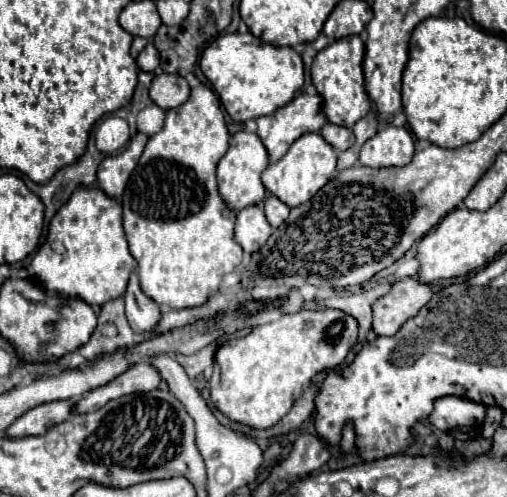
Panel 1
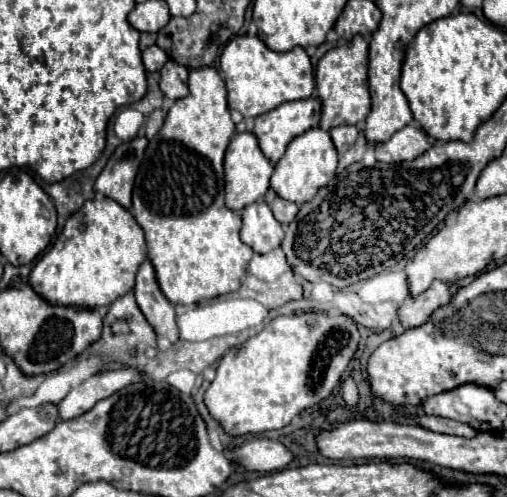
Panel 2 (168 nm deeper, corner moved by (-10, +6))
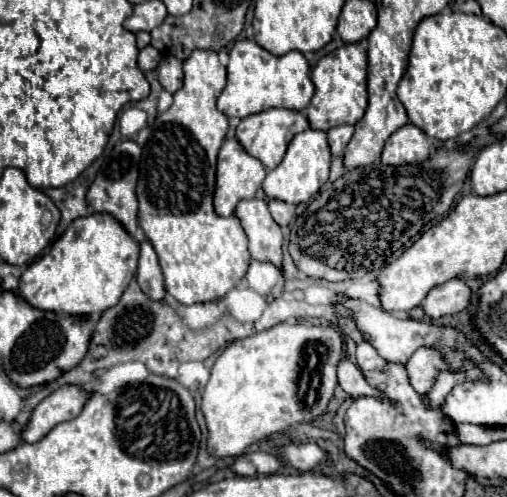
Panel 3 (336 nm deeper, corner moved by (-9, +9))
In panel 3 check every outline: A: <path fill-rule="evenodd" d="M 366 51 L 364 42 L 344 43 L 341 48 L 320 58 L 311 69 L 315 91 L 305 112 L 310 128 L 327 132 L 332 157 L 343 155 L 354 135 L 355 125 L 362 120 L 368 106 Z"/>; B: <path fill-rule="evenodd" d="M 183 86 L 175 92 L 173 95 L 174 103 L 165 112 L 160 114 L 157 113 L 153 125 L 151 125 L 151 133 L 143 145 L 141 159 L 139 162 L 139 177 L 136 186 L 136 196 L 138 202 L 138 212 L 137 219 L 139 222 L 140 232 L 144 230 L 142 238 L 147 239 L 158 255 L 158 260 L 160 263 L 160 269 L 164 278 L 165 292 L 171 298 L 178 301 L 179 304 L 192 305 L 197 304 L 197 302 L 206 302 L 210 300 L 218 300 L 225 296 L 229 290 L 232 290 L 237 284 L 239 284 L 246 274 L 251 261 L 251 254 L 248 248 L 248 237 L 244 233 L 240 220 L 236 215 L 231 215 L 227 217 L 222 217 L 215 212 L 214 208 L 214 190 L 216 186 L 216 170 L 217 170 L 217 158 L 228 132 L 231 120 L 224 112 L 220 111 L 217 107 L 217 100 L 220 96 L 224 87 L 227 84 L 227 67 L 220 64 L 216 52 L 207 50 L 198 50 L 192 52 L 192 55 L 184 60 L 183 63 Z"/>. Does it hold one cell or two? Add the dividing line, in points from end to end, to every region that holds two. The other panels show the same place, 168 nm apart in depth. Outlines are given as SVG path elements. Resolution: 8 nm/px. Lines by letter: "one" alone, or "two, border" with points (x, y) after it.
A: two, border (354, 125), (343, 123), (332, 126), (326, 131)
B: one

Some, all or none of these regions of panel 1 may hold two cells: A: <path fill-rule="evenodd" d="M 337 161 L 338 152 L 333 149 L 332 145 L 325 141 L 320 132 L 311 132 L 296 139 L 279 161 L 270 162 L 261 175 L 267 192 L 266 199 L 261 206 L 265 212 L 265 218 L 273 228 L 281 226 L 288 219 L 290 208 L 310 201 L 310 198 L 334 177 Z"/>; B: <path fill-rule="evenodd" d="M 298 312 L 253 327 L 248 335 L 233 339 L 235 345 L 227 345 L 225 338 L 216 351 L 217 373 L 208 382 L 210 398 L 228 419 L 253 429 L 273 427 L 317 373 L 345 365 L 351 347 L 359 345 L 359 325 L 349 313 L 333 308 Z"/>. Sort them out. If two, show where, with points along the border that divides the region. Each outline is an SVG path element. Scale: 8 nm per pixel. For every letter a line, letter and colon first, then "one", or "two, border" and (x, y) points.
A: two, border (267, 193), (274, 194), (289, 208)
B: one

